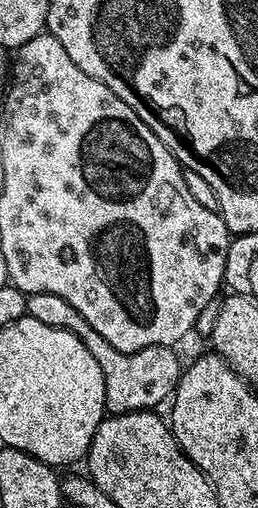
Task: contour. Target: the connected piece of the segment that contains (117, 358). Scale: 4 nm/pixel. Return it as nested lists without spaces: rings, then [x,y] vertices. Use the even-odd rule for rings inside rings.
[[[29,293],[26,296],[26,314],[29,317],[38,319],[38,323],[46,323],[50,327],[58,327],[70,331],[98,359],[98,367],[102,367],[102,375],[106,383],[106,395],[104,404],[112,413],[133,413],[135,409],[155,410],[169,400],[176,392],[176,384],[180,382],[182,364],[177,351],[171,345],[155,345],[154,347],[142,347],[142,351],[123,353],[118,347],[110,347],[66,299],[49,293]]]

